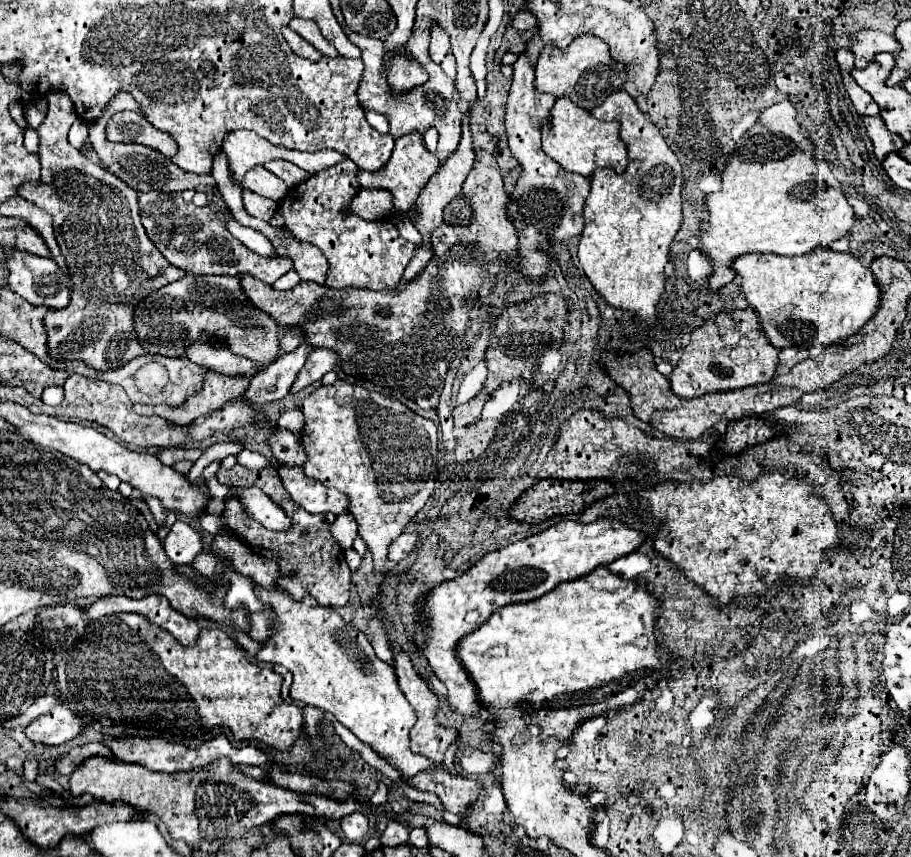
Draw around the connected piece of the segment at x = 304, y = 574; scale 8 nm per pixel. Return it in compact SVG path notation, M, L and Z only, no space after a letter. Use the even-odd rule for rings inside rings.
M236 464L232 470L220 468L218 480L226 482L226 484L236 484L236 486L254 484L254 486L262 488L262 492L266 492L276 504L280 504L280 508L294 520L294 528L290 528L290 532L270 532L270 530L262 528L260 524L254 524L254 520L246 520L246 516L242 516L242 508L238 508L238 504L230 502L224 508L224 518L230 526L230 534L234 538L240 538L256 554L270 558L270 560L276 560L276 564L280 566L278 584L294 600L304 600L304 596L312 596L312 598L316 598L318 604L330 606L330 608L338 608L338 606L348 604L350 570L348 570L348 564L344 560L344 552L334 544L334 538L330 536L330 526L336 518L334 514L322 514L322 516L310 514L304 508L300 508L298 504L294 504L290 494L282 486L282 480L280 480L276 468L264 468L264 470L254 472L242 464ZM224 472L226 472L226 478L222 476Z

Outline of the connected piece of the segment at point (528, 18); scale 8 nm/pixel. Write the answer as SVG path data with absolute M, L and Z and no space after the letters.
M522 2L522 8L516 12L512 18L512 26L518 32L528 32L528 30L538 30L538 18L528 10L526 2Z

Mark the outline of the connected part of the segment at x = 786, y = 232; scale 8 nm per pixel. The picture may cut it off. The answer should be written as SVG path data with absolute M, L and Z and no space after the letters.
M790 100L766 108L762 120L752 126L742 136L742 140L738 140L736 150L732 154L732 164L726 166L726 170L722 172L722 190L708 194L706 198L710 226L704 230L698 248L708 252L714 264L714 272L710 276L710 290L718 290L736 278L732 262L742 254L772 252L784 256L798 256L812 252L818 246L828 248L834 240L840 240L850 234L856 222L854 210L848 204L840 182L832 174L830 162L822 154L816 160L816 152L818 148L814 146L810 136L802 134L796 104Z

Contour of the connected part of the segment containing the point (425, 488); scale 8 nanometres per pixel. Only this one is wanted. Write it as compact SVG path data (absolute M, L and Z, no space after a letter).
M344 380L316 388L306 396L300 410L304 412L304 428L300 436L308 452L304 474L322 482L326 488L344 492L350 498L350 512L358 522L358 534L374 556L374 572L384 574L388 570L388 546L404 532L406 524L422 510L434 492L438 456L436 424L414 414L396 398L388 398L380 392L372 392Z

